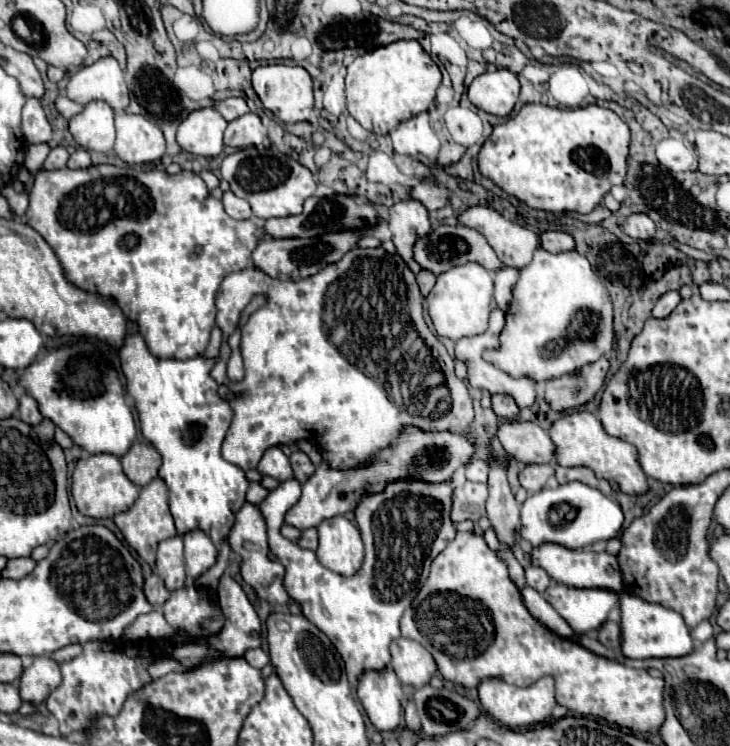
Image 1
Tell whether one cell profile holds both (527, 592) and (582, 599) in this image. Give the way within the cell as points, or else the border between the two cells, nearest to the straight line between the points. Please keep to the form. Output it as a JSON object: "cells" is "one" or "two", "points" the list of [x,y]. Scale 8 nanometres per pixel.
{"cells":"two","points":[[543,595],[543,598],[553,606],[557,614],[578,635]]}

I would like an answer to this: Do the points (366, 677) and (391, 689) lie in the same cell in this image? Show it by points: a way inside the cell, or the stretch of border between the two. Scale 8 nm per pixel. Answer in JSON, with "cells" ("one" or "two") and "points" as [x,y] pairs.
{"cells":"one","points":[[380,682]]}

